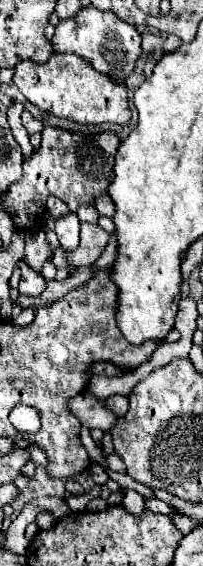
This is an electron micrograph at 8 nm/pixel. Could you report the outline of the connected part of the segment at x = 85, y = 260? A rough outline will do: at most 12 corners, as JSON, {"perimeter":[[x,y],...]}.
{"perimeter":[[82,223],[80,247],[66,255],[74,267],[90,267],[110,235]]}

